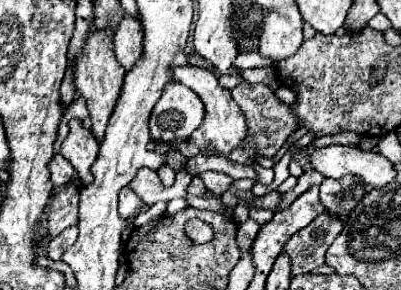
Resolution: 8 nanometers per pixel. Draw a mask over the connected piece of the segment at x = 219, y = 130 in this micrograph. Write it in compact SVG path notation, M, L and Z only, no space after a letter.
M186 65L186 67L176 69L174 77L176 77L178 83L190 87L202 99L202 103L206 107L204 123L192 133L190 143L196 145L196 147L200 147L200 149L210 149L214 155L230 155L232 149L238 149L244 143L244 137L248 133L246 131L246 121L244 121L244 115L240 113L240 107L230 97L230 91L218 85L216 75L210 73L210 71L206 71L206 69L202 69L202 67Z

